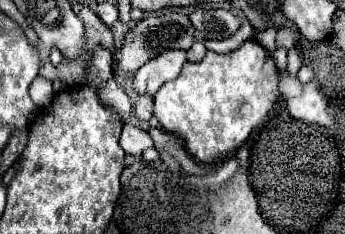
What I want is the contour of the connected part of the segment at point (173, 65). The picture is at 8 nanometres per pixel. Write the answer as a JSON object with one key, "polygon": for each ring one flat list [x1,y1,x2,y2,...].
{"polygon":[[169,50,163,52,151,62,143,64,139,72,135,74,135,90,137,94,155,94,165,82,179,76,181,68,185,64,185,52,181,50]]}

